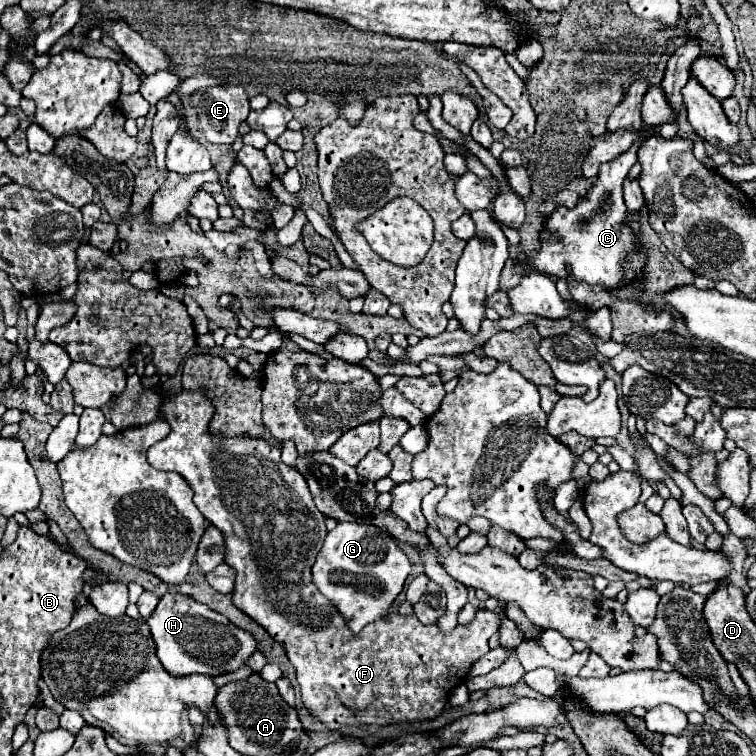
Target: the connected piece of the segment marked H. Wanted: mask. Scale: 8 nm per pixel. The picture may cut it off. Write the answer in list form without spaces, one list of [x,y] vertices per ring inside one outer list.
[[[180,592],[164,594],[152,616],[146,618],[146,624],[150,626],[158,660],[174,676],[226,674],[246,664],[246,658],[256,652],[256,642],[250,634],[238,630],[238,626],[234,626],[222,614],[194,602],[192,598],[186,598]]]

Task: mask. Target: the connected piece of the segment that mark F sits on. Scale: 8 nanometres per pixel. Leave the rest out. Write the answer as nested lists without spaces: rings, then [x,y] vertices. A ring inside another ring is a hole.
[[[158,390],[158,392],[162,392],[162,404],[160,404],[158,412],[160,412],[160,416],[170,424],[170,434],[168,434],[162,442],[154,444],[154,446],[148,450],[146,458],[148,458],[150,466],[154,466],[156,470],[178,472],[182,478],[186,478],[188,486],[194,490],[194,504],[198,506],[198,510],[202,512],[202,516],[204,516],[212,526],[216,526],[216,528],[222,532],[222,536],[224,536],[224,546],[226,546],[224,562],[226,562],[230,568],[236,570],[236,582],[234,582],[234,590],[232,590],[232,594],[230,594],[230,596],[232,596],[232,604],[234,604],[236,608],[240,608],[246,616],[250,616],[254,622],[258,622],[258,624],[272,636],[272,640],[278,642],[278,644],[286,650],[286,656],[288,656],[288,660],[292,662],[292,666],[294,666],[294,670],[296,670],[296,680],[298,680],[298,684],[300,684],[302,702],[304,702],[304,706],[308,708],[308,712],[310,712],[312,716],[316,716],[320,722],[324,722],[326,728],[332,730],[332,732],[334,732],[334,730],[340,730],[342,726],[362,726],[362,724],[366,724],[366,726],[370,728],[370,734],[374,734],[378,728],[382,728],[382,726],[386,726],[386,724],[400,724],[400,722],[406,722],[406,720],[408,720],[408,722],[416,722],[416,720],[420,722],[420,720],[434,720],[434,718],[438,718],[438,716],[444,712],[444,704],[446,704],[450,692],[452,692],[456,686],[460,686],[460,684],[466,682],[472,664],[474,664],[480,656],[484,656],[484,654],[490,650],[490,648],[488,648],[488,638],[490,638],[494,632],[498,632],[498,628],[500,628],[500,618],[502,618],[502,612],[504,612],[506,602],[498,602],[498,610],[496,610],[496,612],[488,612],[486,608],[484,608],[484,610],[478,610],[476,616],[474,616],[474,620],[472,620],[470,624],[464,624],[464,626],[458,624],[452,632],[442,632],[442,630],[438,630],[436,624],[422,624],[414,614],[402,616],[402,614],[396,612],[396,614],[392,614],[392,616],[388,614],[388,616],[378,618],[376,622],[372,622],[370,626],[366,626],[362,632],[354,634],[354,632],[346,626],[346,620],[344,620],[344,616],[336,610],[336,606],[334,606],[330,600],[326,600],[326,598],[318,592],[318,588],[314,586],[314,582],[312,582],[312,564],[314,564],[316,554],[320,552],[320,548],[322,548],[322,544],[324,544],[328,532],[326,532],[326,524],[324,524],[326,516],[316,508],[316,504],[314,504],[314,500],[312,500],[312,494],[310,494],[310,490],[308,490],[308,484],[306,484],[304,476],[302,476],[296,468],[286,466],[286,464],[280,460],[280,448],[274,446],[274,444],[270,444],[270,442],[266,442],[264,438],[250,438],[250,434],[224,436],[224,434],[210,432],[208,426],[210,426],[210,420],[212,420],[212,416],[214,416],[214,406],[212,406],[212,402],[206,398],[206,390],[178,390],[178,392],[172,392],[172,390],[166,390],[166,392],[164,392],[164,390]]]

